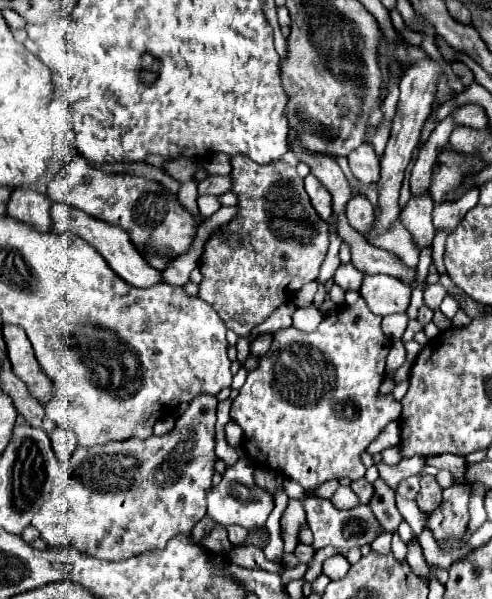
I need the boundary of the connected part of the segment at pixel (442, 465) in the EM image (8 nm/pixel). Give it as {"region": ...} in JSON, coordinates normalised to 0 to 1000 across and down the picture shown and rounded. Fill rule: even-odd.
{"region":[[[882,760],[882,763],[870,763],[866,773],[878,776],[878,780],[890,780],[890,783],[915,783],[927,793],[927,806],[951,806],[939,796],[943,780],[947,780],[943,763],[931,763],[931,760]]]}

